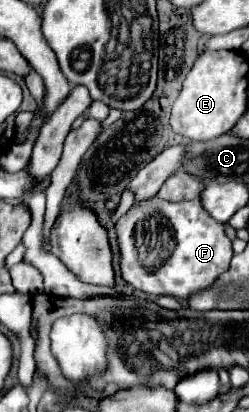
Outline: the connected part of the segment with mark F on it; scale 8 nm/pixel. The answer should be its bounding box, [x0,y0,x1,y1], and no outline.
[115,196,233,300]

